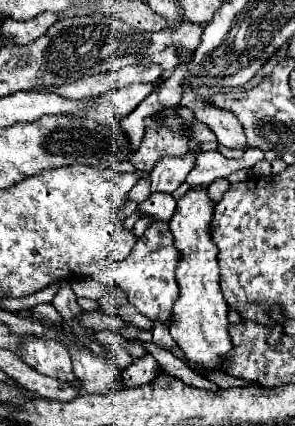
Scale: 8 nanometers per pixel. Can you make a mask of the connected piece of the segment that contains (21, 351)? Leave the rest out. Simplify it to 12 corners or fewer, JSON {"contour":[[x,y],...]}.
{"contour":[[32,336],[16,350],[40,374],[74,382],[68,350]]}

